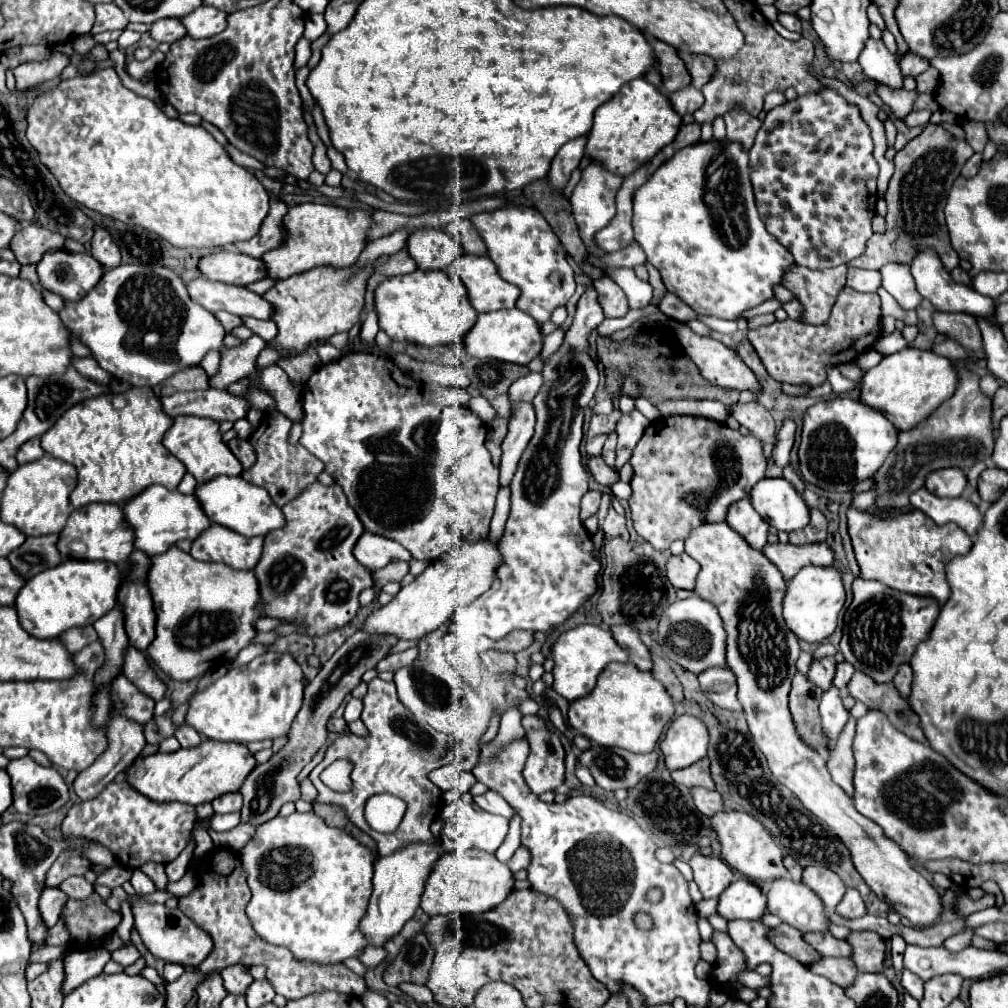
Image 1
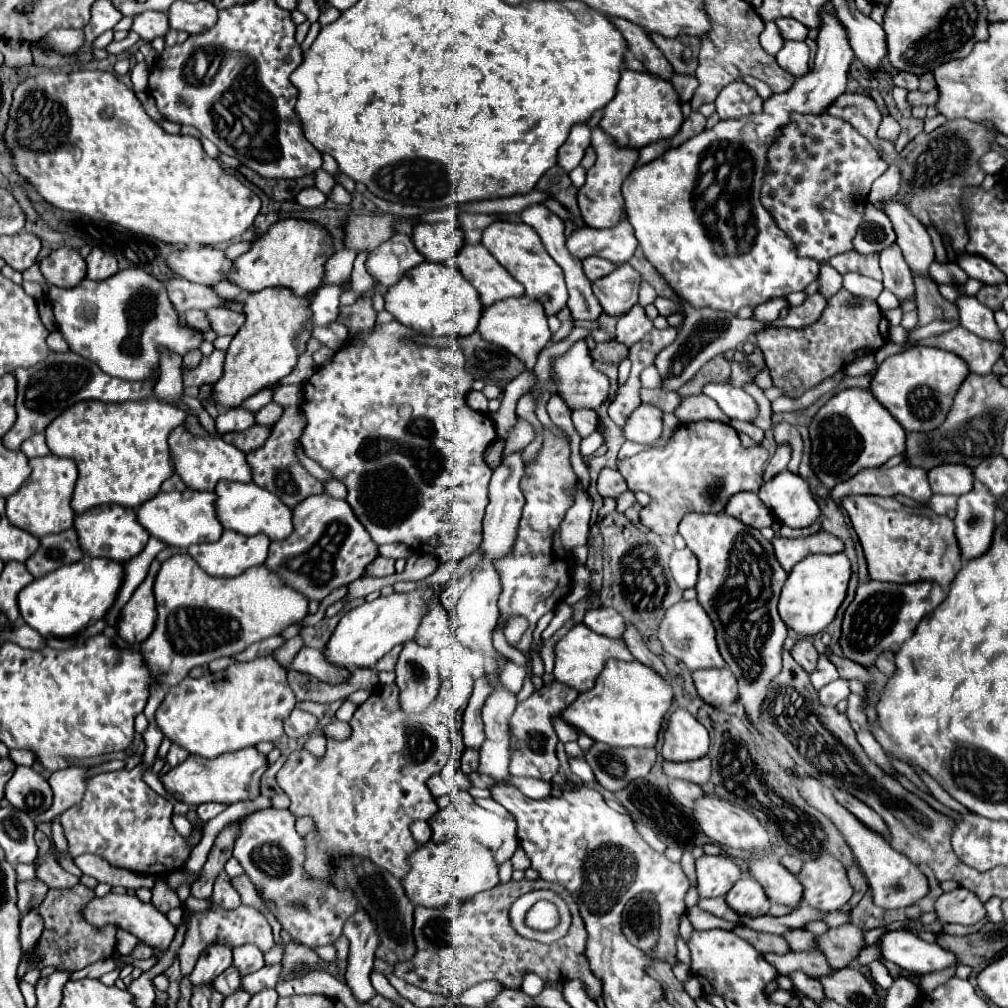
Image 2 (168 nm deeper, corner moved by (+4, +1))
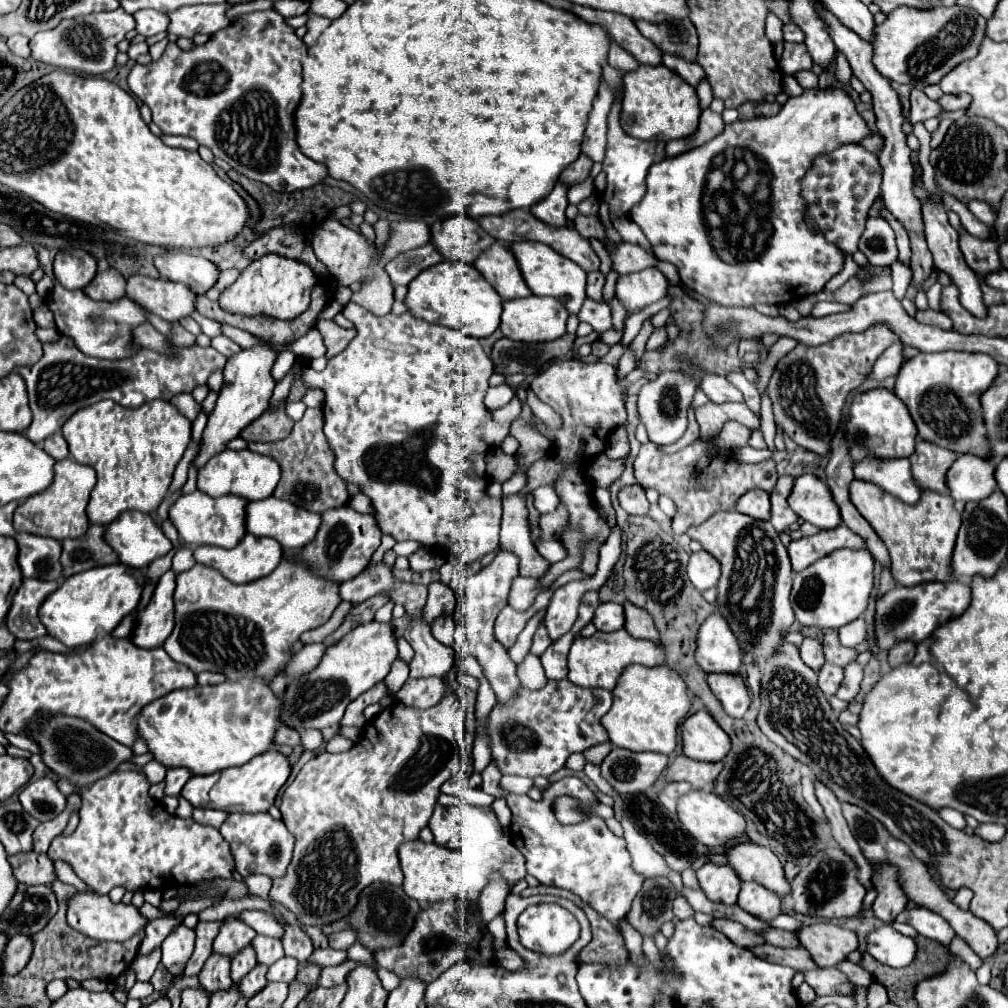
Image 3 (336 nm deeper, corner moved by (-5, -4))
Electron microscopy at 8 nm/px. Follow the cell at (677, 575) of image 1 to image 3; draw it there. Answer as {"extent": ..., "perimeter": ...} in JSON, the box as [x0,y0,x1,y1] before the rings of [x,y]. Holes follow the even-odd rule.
{"extent":[687,550,721,592],"perimeter":[[[699,550],[699,552],[691,554],[687,574],[689,574],[689,580],[693,582],[693,586],[699,592],[705,592],[717,584],[719,576],[721,576],[721,566],[709,552]]]}

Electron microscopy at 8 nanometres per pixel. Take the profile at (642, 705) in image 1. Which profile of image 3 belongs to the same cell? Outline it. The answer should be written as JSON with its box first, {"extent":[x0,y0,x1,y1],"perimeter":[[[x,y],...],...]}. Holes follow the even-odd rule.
{"extent":[601,666,691,754],"perimeter":[[[627,666],[613,690],[613,706],[601,718],[615,746],[631,752],[661,752],[671,754],[677,748],[679,724],[687,718],[691,698],[677,670],[669,666]]]}

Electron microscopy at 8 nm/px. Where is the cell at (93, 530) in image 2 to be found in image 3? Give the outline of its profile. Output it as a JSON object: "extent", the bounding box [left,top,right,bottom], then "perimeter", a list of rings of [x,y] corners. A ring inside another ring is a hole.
{"extent":[107,512,173,568],"perimeter":[[[125,512],[119,520],[107,526],[107,542],[127,566],[145,568],[155,558],[173,550],[173,542],[153,522],[149,514]]]}

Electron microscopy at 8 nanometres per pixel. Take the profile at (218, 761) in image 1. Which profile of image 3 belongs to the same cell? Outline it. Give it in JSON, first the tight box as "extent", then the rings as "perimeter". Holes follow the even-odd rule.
{"extent":[181,750,291,812],"perimeter":[[[267,750],[255,756],[240,767],[227,768],[225,772],[215,772],[213,776],[191,776],[183,786],[181,796],[191,802],[193,808],[215,808],[225,812],[267,812],[281,786],[291,774],[291,764],[287,756],[277,750]]]}

